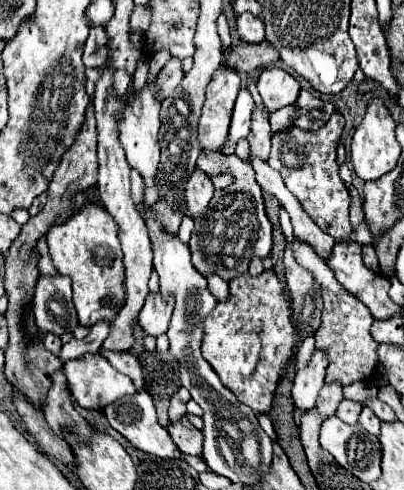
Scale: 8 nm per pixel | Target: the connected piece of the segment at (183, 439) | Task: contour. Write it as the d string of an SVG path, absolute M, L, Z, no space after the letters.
M184 415L180 421L176 423L170 423L168 425L168 433L170 437L174 439L174 443L178 445L178 449L186 455L200 455L202 453L202 441L204 441L204 435L200 429L196 429L188 415Z

